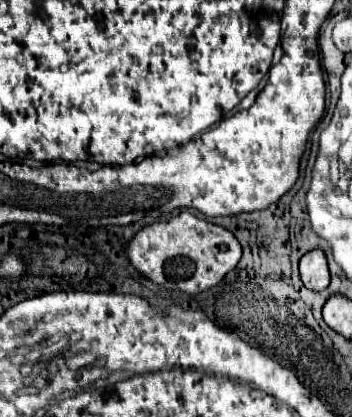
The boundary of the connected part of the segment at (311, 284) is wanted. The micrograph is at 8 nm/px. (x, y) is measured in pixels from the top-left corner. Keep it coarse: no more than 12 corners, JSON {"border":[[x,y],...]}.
{"border":[[321,250],[299,262],[305,288],[321,292],[329,286],[329,268]]}

